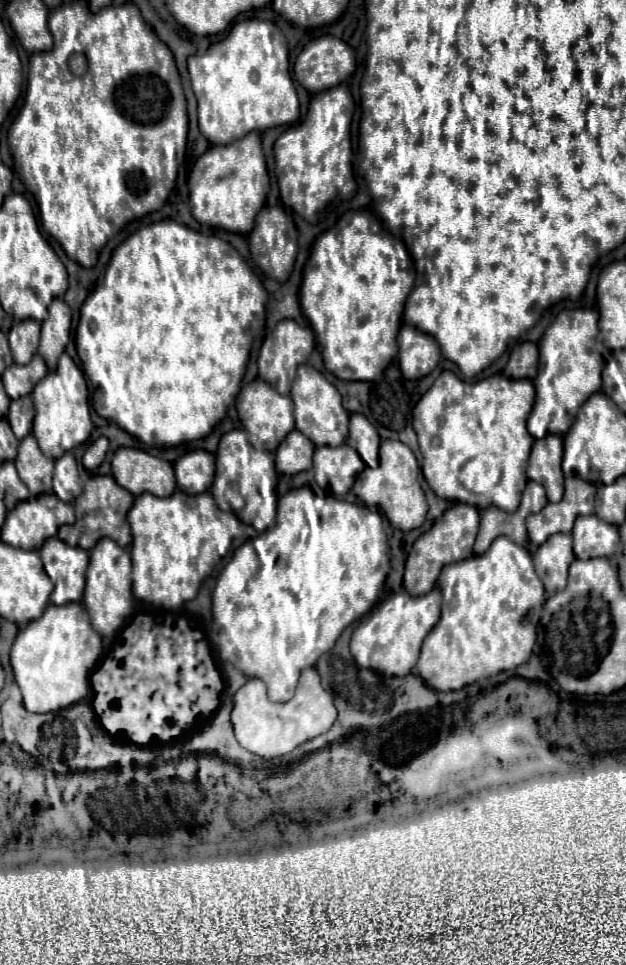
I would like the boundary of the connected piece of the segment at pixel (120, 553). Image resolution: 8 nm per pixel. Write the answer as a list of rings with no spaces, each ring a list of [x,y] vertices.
[[[109,537],[99,539],[89,555],[91,555],[91,559],[89,559],[89,569],[87,569],[87,585],[85,585],[83,605],[89,613],[93,629],[97,629],[97,633],[101,633],[103,637],[111,637],[133,615],[131,555],[125,547],[119,547]]]

